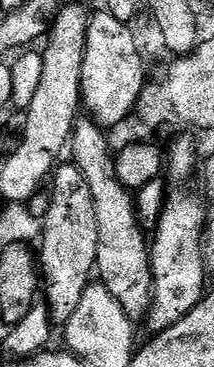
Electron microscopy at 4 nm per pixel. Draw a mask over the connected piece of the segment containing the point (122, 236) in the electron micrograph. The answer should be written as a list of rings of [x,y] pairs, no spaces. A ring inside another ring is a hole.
[[[89,118],[79,119],[70,137],[69,151],[74,151],[72,162],[88,178],[88,190],[92,190],[92,203],[96,205],[96,230],[98,231],[98,262],[96,272],[133,322],[140,322],[150,311],[153,300],[152,255],[148,236],[143,225],[136,219],[136,200],[131,189],[126,188],[118,177],[116,156],[110,153],[107,129],[101,128]]]

